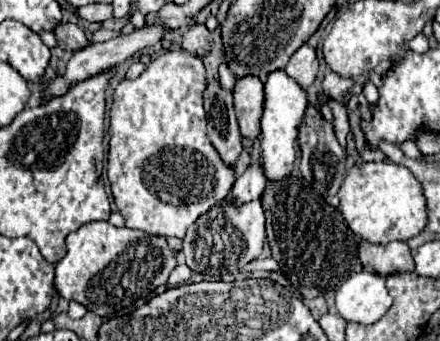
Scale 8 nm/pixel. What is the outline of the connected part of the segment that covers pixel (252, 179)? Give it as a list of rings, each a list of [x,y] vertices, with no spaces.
[[[251,163],[249,169],[241,177],[237,177],[235,187],[231,189],[229,197],[233,197],[235,203],[245,203],[245,201],[251,201],[251,199],[259,199],[263,189],[265,189],[265,183],[267,183],[267,177],[263,173],[261,163]]]

